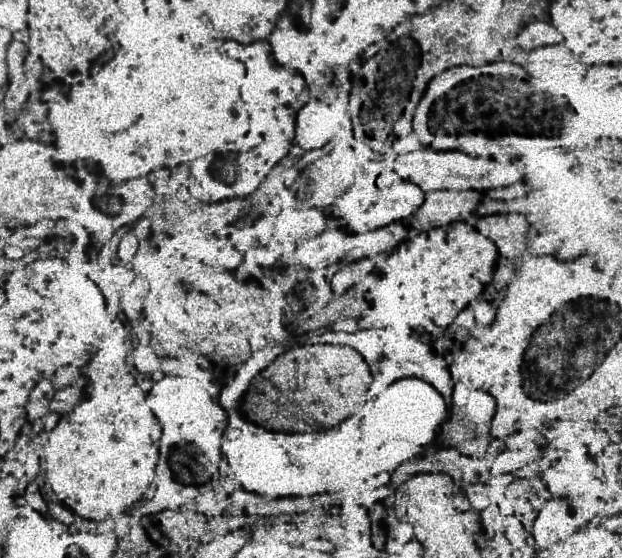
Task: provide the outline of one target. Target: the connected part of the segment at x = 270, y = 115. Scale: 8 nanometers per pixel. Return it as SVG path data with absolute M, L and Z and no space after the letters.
M220 41L218 51L222 51L230 59L236 59L244 69L244 79L242 79L242 85L238 87L238 99L234 101L234 111L238 115L238 119L242 121L244 135L238 143L232 143L228 151L204 153L204 157L196 157L196 161L188 163L188 167L190 167L188 189L202 203L216 203L216 201L246 197L246 195L254 193L258 189L258 185L266 179L270 169L288 153L292 139L294 139L296 113L304 103L310 101L310 93L304 83L304 77L292 69L276 65L270 55L268 43L258 41L258 43L250 43L250 45L240 45L236 41Z

